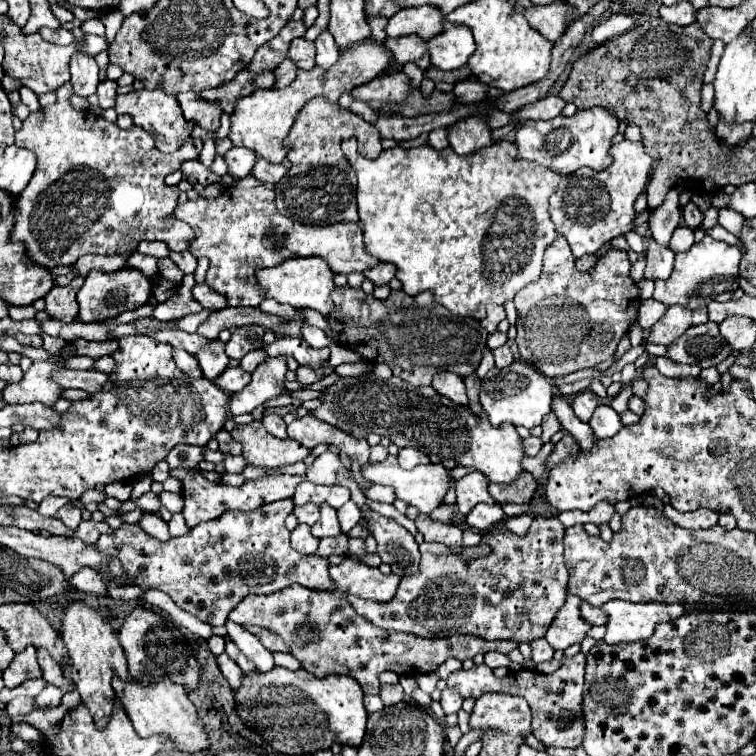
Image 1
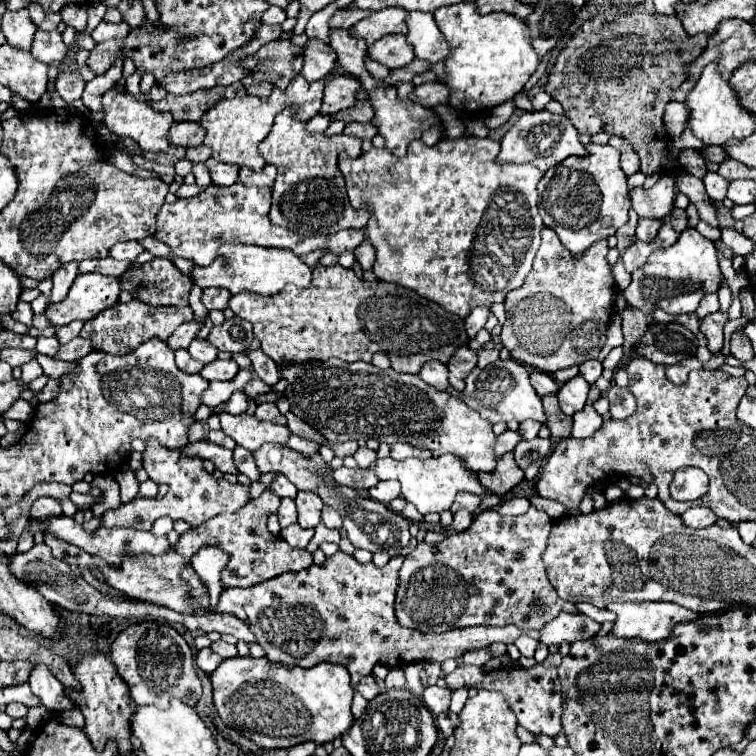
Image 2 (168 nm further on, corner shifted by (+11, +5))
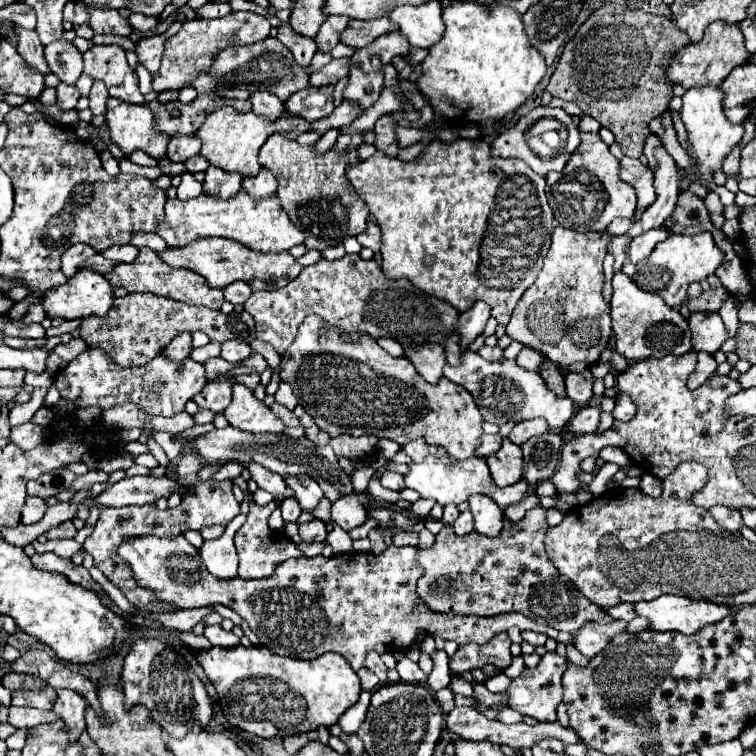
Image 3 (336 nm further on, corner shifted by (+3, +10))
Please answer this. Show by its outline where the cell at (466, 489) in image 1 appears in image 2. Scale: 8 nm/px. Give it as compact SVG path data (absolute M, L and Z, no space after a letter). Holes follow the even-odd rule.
M460 492L460 494L456 494L456 500L454 500L454 504L450 506L450 512L456 512L456 510L460 510L460 508L466 508L466 510L474 512L478 506L480 506L480 498L478 498L476 494Z

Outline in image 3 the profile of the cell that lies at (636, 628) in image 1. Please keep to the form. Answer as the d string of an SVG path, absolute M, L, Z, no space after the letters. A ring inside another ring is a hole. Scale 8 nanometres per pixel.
M664 595L654 601L634 603L636 613L652 621L656 631L678 631L684 635L698 633L704 625L718 623L724 617L736 613L726 605L716 605L710 601L692 601L688 597Z

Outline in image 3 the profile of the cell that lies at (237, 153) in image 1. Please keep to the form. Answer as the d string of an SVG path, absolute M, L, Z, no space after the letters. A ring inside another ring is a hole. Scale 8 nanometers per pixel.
M208 167L206 169L206 179L204 179L204 193L208 193L210 197L220 197L220 199L228 199L234 197L240 191L240 183L242 177L236 173L226 173L220 171L218 167Z

